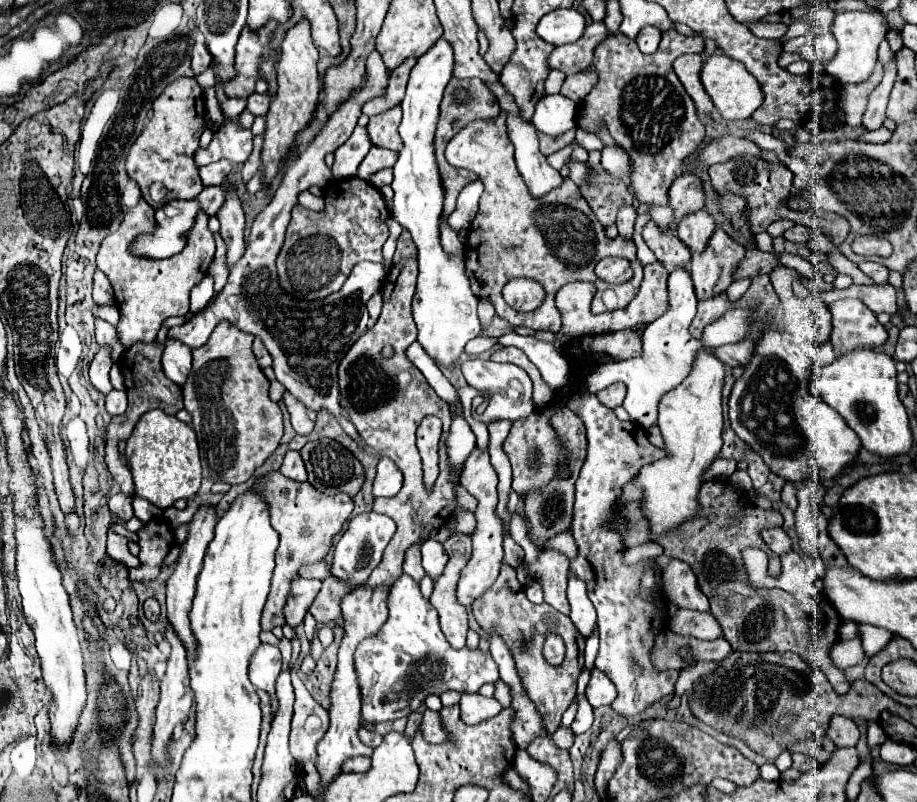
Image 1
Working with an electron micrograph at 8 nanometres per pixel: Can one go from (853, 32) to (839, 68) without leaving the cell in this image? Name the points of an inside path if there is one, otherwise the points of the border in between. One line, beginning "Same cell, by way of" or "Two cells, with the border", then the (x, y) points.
Same cell, by way of (858, 54)

